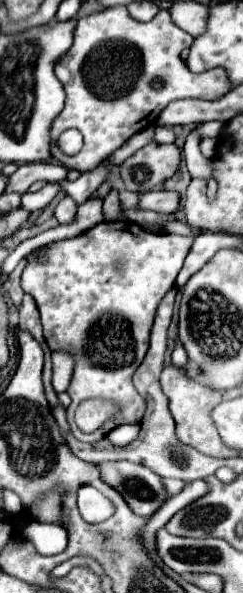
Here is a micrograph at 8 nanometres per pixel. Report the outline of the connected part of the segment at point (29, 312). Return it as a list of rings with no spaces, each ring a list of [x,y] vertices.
[[[171,289],[163,301],[159,303],[157,307],[157,315],[155,315],[155,321],[153,321],[153,329],[151,329],[151,345],[149,345],[149,351],[143,359],[143,363],[139,365],[139,369],[135,371],[133,375],[133,383],[137,387],[137,391],[145,397],[147,401],[147,413],[145,413],[145,421],[141,423],[141,435],[131,441],[129,445],[125,447],[115,447],[111,443],[107,443],[105,439],[103,441],[97,441],[97,443],[81,443],[81,441],[75,441],[75,437],[71,437],[71,431],[69,431],[69,425],[67,425],[67,419],[65,419],[65,409],[61,407],[53,387],[51,387],[51,351],[47,349],[47,343],[43,341],[43,333],[41,333],[41,321],[39,321],[39,311],[37,311],[37,305],[33,301],[31,295],[25,293],[23,297],[23,303],[21,303],[21,309],[19,309],[19,329],[31,333],[43,347],[45,351],[45,367],[43,367],[43,385],[45,385],[45,397],[49,401],[49,407],[51,407],[51,413],[61,429],[61,435],[67,443],[67,447],[71,449],[71,453],[79,459],[91,462],[99,463],[99,461],[117,461],[117,459],[127,459],[131,463],[141,463],[145,465],[147,469],[151,469],[155,475],[159,475],[161,479],[181,479],[185,483],[189,481],[195,481],[195,479],[203,479],[207,475],[213,475],[215,473],[215,457],[209,457],[209,455],[203,455],[199,453],[197,449],[191,449],[183,443],[179,443],[179,439],[175,437],[175,423],[173,423],[173,415],[169,411],[169,399],[165,397],[161,385],[159,385],[159,373],[163,369],[163,353],[165,353],[165,343],[167,343],[167,327],[169,327],[169,321],[171,321],[171,315],[173,315],[173,305],[175,305],[175,295],[177,295],[177,289]]]

